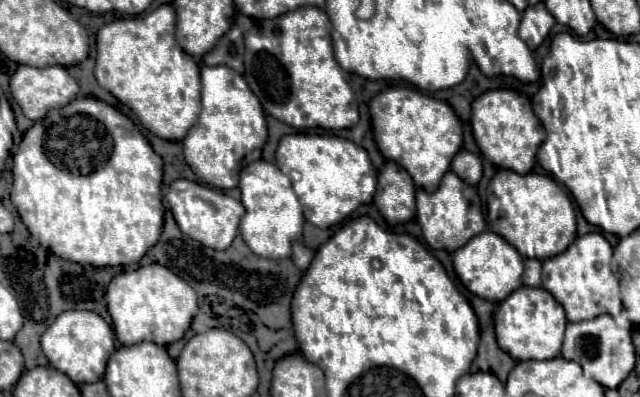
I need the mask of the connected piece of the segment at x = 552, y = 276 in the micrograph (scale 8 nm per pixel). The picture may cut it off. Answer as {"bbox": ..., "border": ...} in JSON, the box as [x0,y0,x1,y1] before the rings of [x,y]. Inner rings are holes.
{"bbox":[542,232,622,322],"border":[[[600,232],[578,236],[568,250],[542,262],[542,288],[548,290],[566,310],[570,322],[594,318],[596,314],[618,316],[622,312],[618,280],[610,270],[612,246]]]}

